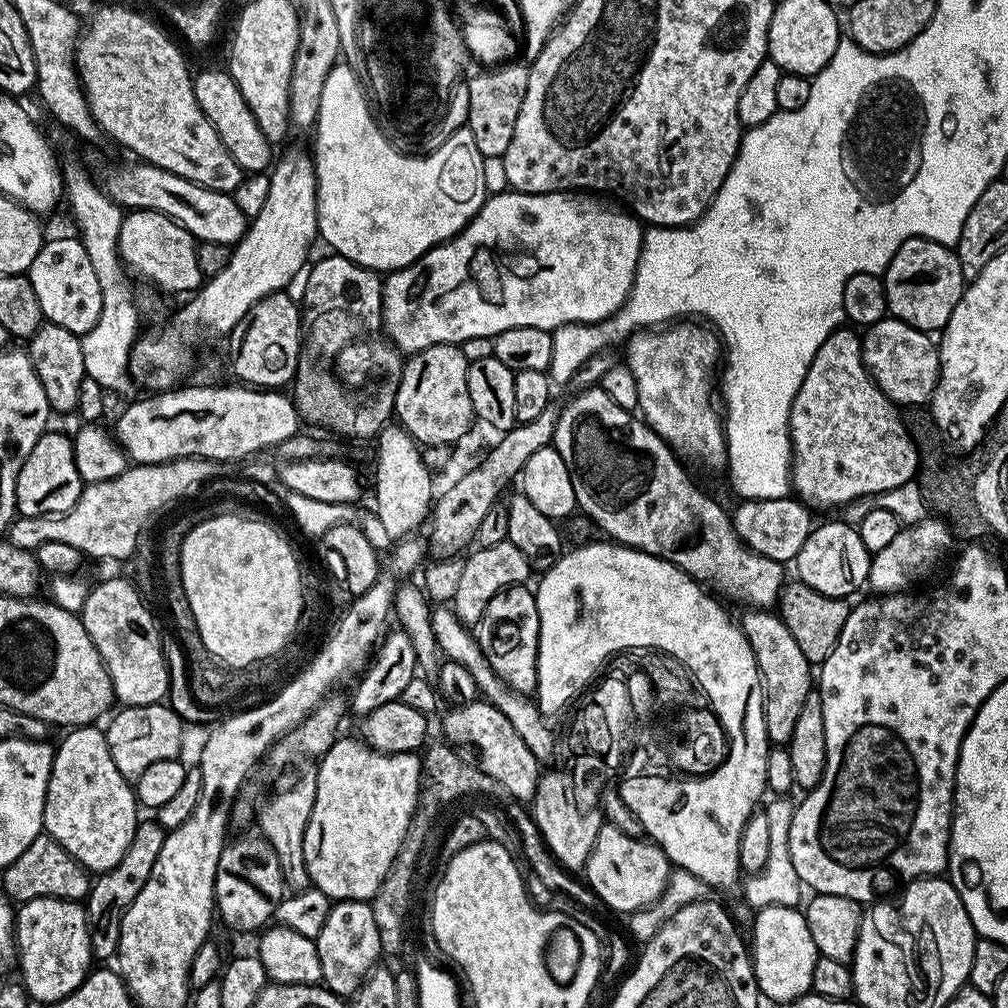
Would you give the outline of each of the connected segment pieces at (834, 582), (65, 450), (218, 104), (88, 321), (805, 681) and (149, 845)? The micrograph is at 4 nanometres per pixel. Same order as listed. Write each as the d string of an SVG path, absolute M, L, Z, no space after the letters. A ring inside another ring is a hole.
M832 520L829 524L817 523L813 527L806 542L802 542L802 550L798 550L796 555L795 575L806 586L818 590L818 594L852 598L860 587L863 589L868 583L873 553L862 546L859 527L841 520Z
M48 430L38 438L17 478L16 511L20 516L50 516L69 512L78 502L85 482L74 462L72 436Z
M216 68L210 69L209 72L197 71L192 85L202 114L206 114L218 138L222 138L222 146L230 150L230 158L238 162L238 166L245 174L268 172L274 160L274 146L266 138L266 134L262 134L262 126L258 126L246 98L242 98L242 90L238 90L232 75L227 70L220 69L219 72Z
M75 235L72 236L60 236L57 240L52 238L45 239L44 245L38 250L38 258L34 258L34 262L28 267L27 278L30 282L30 286L34 286L34 294L38 294L38 302L42 306L44 311L44 319L47 323L57 324L62 326L62 330L70 330L75 336L83 338L87 332L94 330L94 326L98 322L98 318L102 314L102 286L98 286L98 274L94 270L94 265L90 263L90 254L86 254L86 246Z
M748 610L742 619L742 627L754 650L758 662L760 680L764 684L764 717L766 734L773 745L787 746L790 734L794 734L794 725L798 713L802 711L802 702L814 691L814 668L809 664L806 654L794 642L794 634L786 630L779 615L772 610Z
M154 818L141 819L134 830L134 838L130 838L130 846L126 846L126 854L118 866L108 872L101 872L91 881L86 897L88 929L90 930L90 946L92 955L97 961L108 962L115 957L118 942L122 934L122 918L124 911L138 898L138 890L146 886L146 878L150 878L150 870L154 870L154 861L162 850L166 830Z

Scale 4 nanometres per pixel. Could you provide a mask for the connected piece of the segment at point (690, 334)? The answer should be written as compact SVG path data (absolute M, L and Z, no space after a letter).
M676 322L671 326L665 327L663 330L641 330L639 332L631 333L626 340L626 345L628 344L628 357L626 357L626 363L628 369L634 374L634 379L638 381L638 402L640 403L638 412L644 423L653 428L656 433L669 444L672 451L679 454L681 457L689 456L690 459L697 460L698 463L705 464L708 468L723 469L728 462L728 442L724 438L722 416L717 409L715 412L715 410L708 405L708 391L710 391L711 388L713 391L714 388L714 376L712 380L712 363L716 360L716 344L718 348L718 340L715 335L712 335L713 337L704 336L704 332L699 326L701 327L701 325L696 322Z

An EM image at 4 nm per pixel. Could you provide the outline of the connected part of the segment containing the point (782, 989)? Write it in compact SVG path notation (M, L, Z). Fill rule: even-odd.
M771 904L755 913L756 921L752 924L752 936L756 939L750 948L752 969L756 971L756 986L765 1001L777 1000L784 1006L793 1000L812 992L814 962L817 950L814 938L806 926L806 918L799 907L787 908Z

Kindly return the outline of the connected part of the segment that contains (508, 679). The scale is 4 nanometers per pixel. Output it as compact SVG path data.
M515 584L494 594L474 635L480 641L480 648L486 654L490 666L504 684L521 694L535 693L540 615L536 605L536 593L531 587Z

